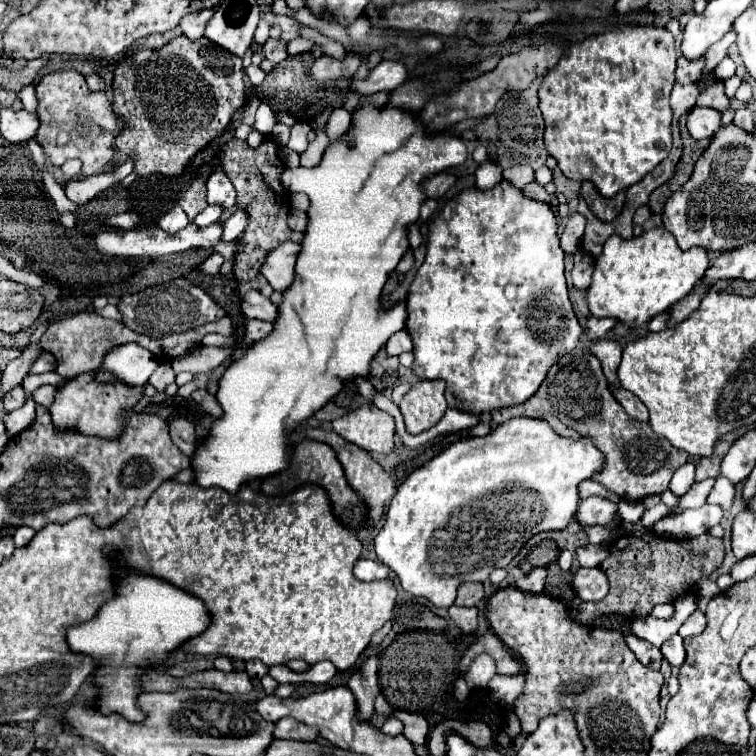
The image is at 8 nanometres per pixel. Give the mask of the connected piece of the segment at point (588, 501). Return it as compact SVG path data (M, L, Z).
M591 496L591 498L585 498L579 502L575 518L581 526L601 524L601 526L613 526L617 530L615 510L617 510L617 504L613 504L605 498L599 498L599 496Z

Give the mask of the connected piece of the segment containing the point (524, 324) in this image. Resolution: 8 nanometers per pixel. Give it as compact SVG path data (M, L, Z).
M505 180L499 182L491 190L469 188L469 190L461 192L459 196L455 196L453 200L449 200L445 204L443 212L429 226L427 256L425 256L425 262L419 268L415 280L411 282L411 288L407 294L407 322L405 322L405 326L407 326L407 332L411 334L413 346L415 346L413 348L415 362L413 362L411 370L419 378L427 376L427 378L445 380L447 382L447 402L449 402L449 406L453 406L457 410L483 414L489 410L515 406L515 404L529 400L535 394L535 390L541 386L545 374L557 362L557 358L561 358L563 354L573 350L579 344L581 334L583 334L583 328L579 326L577 316L575 316L571 302L569 302L565 274L563 274L563 256L565 254L559 248L559 236L557 236L557 216L551 212L551 206L545 202L535 202L535 200L525 198L519 188L511 186Z

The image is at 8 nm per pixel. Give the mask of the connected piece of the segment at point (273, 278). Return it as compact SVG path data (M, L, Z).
M283 242L275 250L271 250L271 254L261 264L261 276L265 276L265 280L271 284L273 290L281 292L293 282L295 258L299 248L301 246L295 242Z

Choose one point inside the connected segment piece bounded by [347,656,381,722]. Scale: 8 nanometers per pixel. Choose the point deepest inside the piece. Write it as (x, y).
(364, 684)

